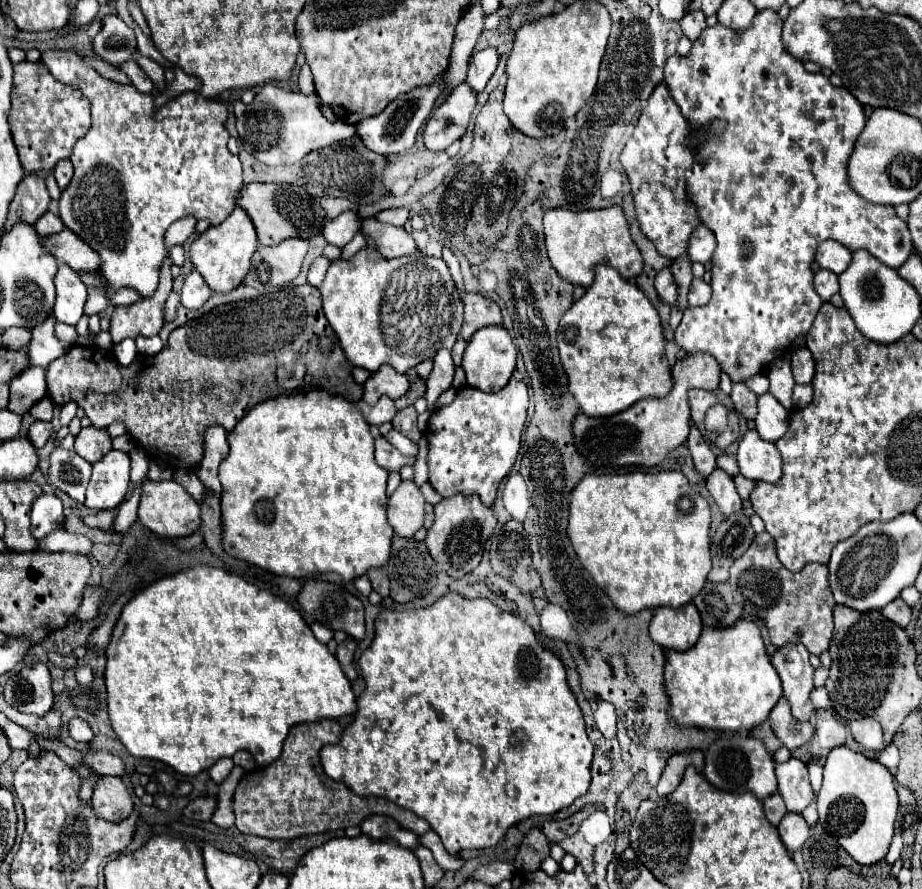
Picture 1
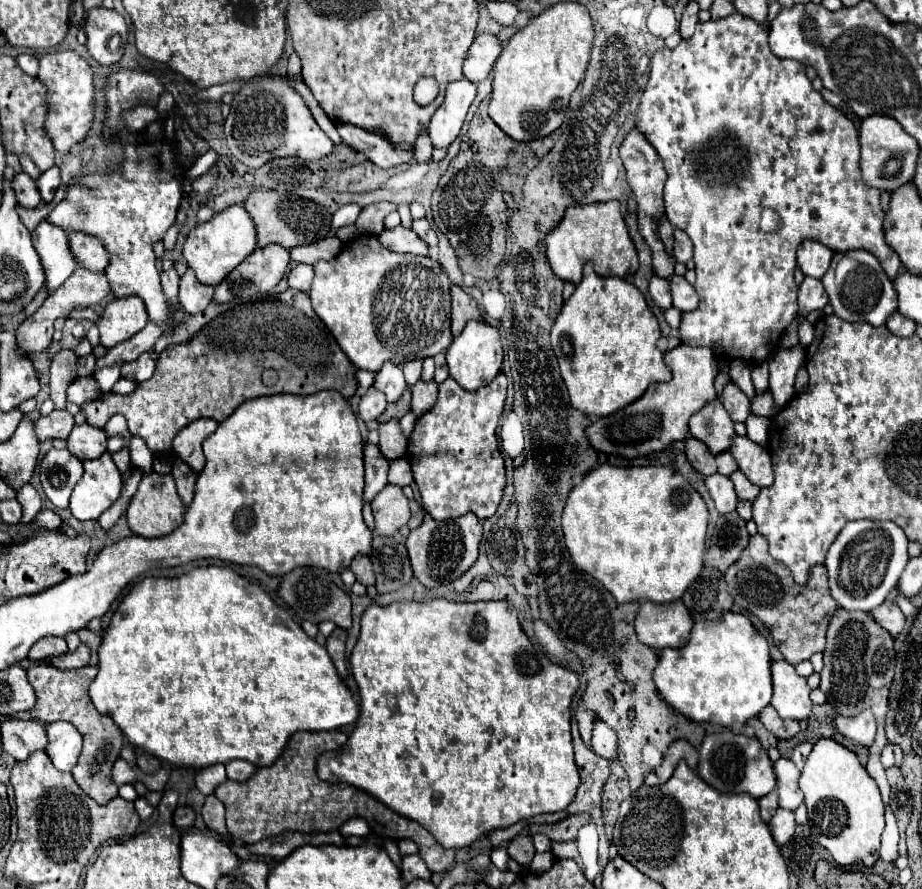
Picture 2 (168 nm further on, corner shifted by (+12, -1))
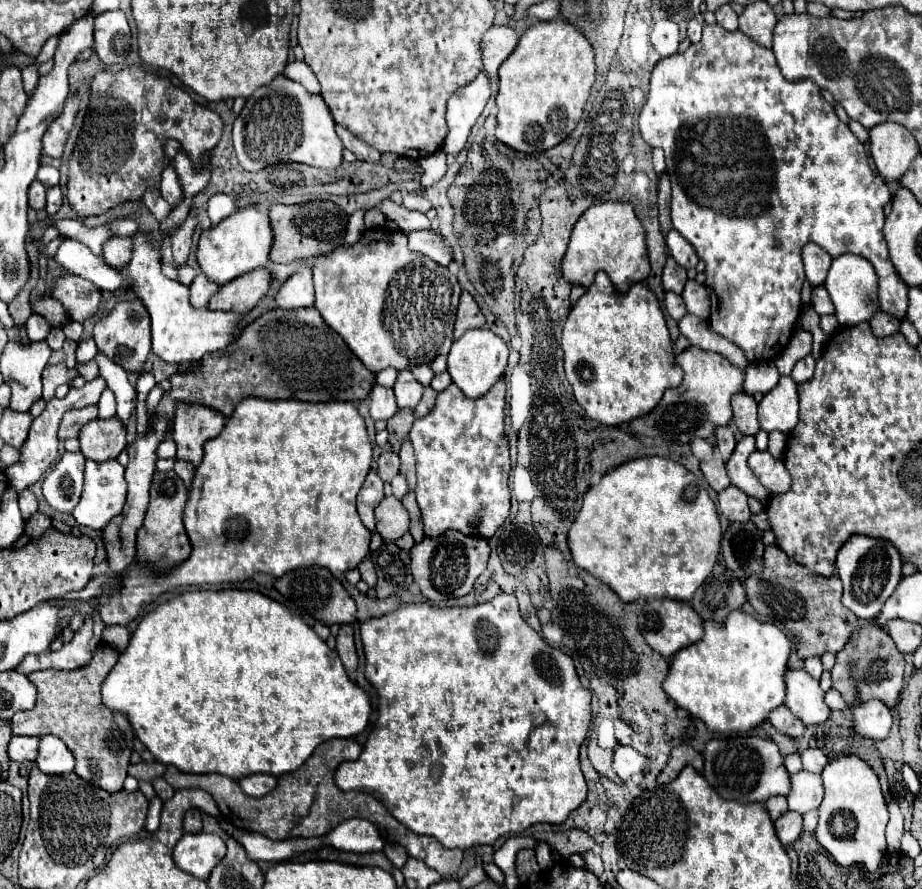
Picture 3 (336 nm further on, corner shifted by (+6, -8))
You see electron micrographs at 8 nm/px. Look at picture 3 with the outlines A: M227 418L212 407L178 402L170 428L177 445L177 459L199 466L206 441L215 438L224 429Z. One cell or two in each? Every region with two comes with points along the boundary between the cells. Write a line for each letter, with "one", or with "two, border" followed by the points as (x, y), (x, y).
A: one

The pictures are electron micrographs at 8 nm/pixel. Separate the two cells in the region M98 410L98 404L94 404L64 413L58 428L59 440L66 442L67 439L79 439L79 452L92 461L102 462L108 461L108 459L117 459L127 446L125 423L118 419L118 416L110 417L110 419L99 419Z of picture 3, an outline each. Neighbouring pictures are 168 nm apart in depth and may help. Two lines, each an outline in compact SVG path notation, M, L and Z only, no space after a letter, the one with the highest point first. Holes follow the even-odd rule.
M98 404L87 405L81 409L72 409L64 413L58 428L59 440L75 439L88 421L98 418Z
M118 416L92 419L84 425L77 439L85 458L102 462L117 459L126 448L126 427Z

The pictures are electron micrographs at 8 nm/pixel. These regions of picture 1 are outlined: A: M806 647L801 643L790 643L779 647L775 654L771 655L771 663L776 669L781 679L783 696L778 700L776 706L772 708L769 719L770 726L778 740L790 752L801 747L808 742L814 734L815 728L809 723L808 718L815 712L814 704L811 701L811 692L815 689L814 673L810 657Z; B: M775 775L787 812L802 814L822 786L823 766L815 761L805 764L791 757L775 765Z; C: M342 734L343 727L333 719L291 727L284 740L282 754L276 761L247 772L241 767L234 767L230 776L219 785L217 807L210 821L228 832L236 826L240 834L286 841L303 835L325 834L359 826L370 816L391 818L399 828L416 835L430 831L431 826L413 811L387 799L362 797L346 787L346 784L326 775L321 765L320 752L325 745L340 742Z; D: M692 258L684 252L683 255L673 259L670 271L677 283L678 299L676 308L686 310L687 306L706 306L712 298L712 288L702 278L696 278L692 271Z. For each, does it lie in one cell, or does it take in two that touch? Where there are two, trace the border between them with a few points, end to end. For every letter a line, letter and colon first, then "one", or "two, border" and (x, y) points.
A: two, border (784, 696), (790, 706), (791, 714), (799, 720), (807, 720)
B: two, border (807, 764), (808, 778), (815, 793)
C: two, border (245, 772), (237, 782), (232, 796), (235, 825)
D: two, border (695, 276), (690, 281), (686, 296), (688, 305)

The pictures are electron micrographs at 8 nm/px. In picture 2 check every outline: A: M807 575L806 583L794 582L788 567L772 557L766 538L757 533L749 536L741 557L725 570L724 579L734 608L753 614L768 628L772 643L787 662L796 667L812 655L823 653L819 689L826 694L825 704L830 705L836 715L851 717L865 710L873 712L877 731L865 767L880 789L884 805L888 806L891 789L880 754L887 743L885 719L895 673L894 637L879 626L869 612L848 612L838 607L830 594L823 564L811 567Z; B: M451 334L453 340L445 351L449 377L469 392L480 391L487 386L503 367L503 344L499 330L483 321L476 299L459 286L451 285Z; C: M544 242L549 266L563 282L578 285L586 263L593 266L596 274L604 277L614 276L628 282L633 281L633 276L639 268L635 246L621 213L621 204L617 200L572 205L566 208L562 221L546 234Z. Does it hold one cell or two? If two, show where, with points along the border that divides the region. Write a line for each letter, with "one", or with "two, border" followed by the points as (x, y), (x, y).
A: two, border (839, 607), (828, 620), (823, 652)
B: two, border (482, 321), (470, 319), (463, 327), (463, 330), (453, 339)
C: one

